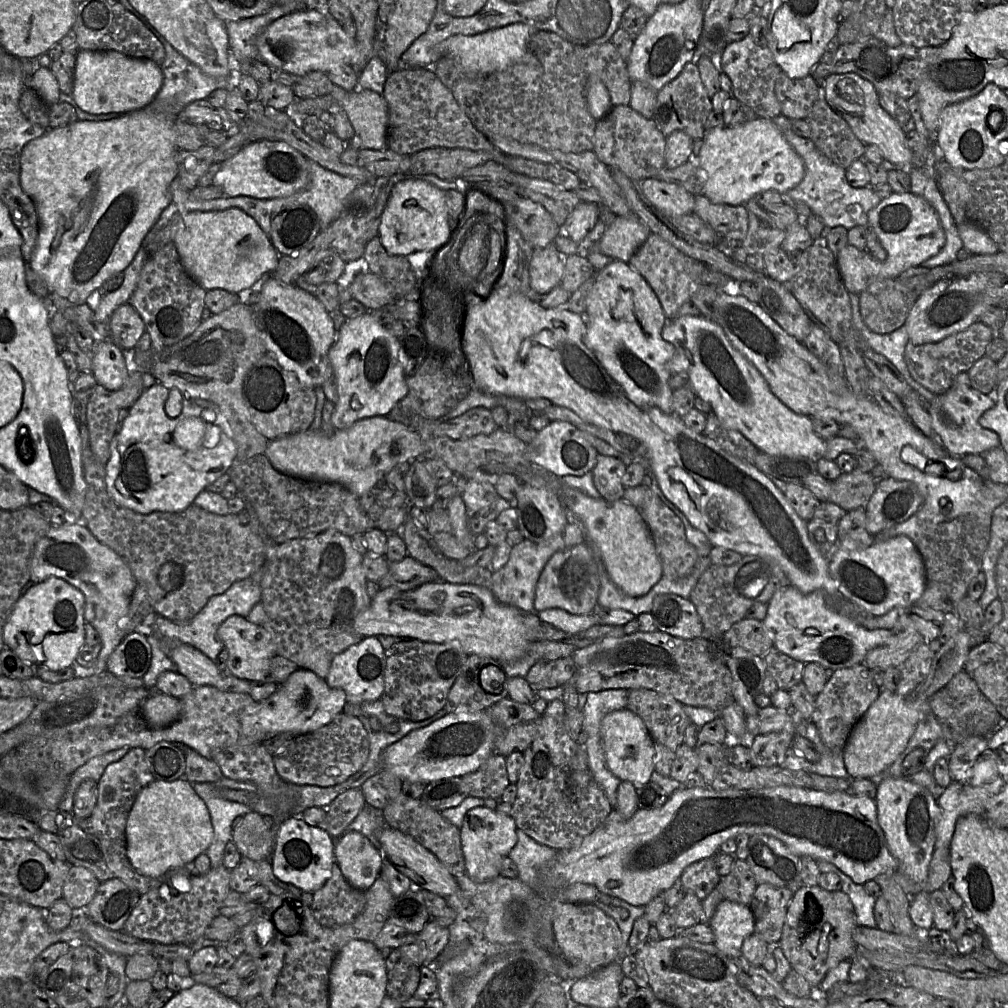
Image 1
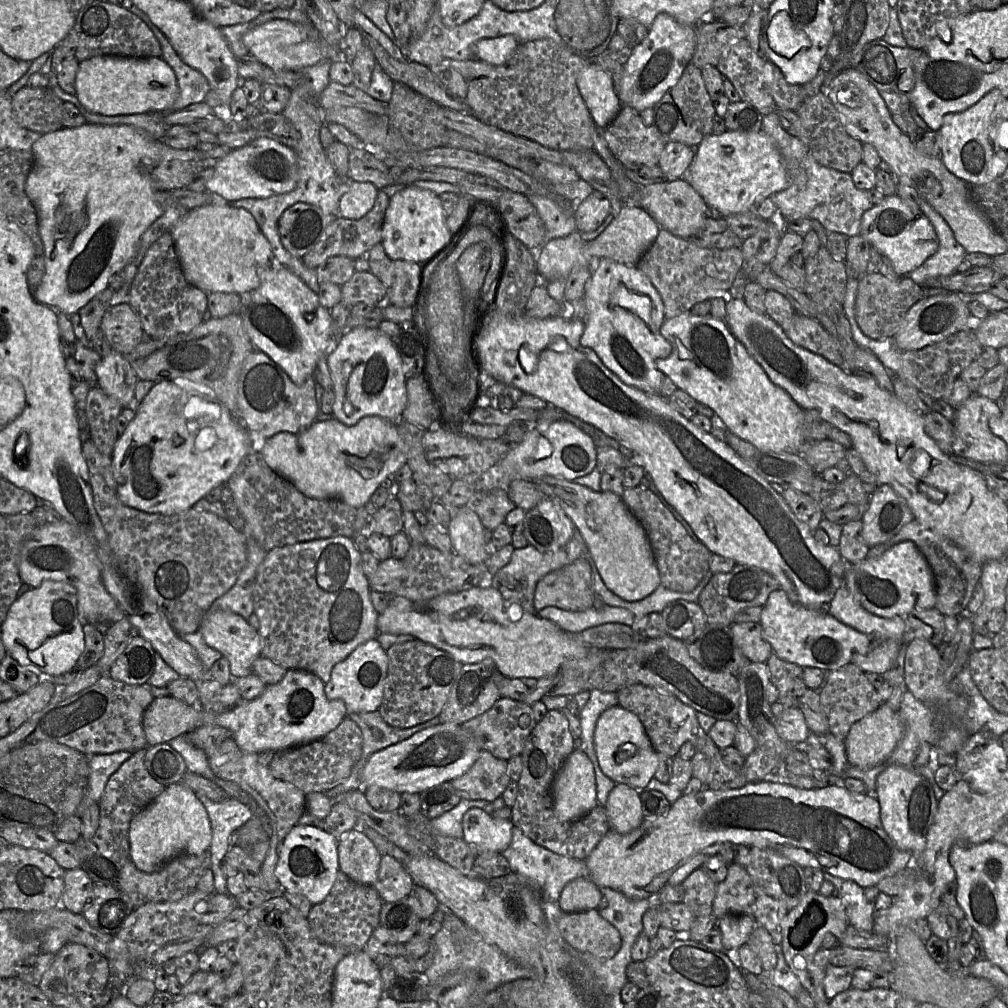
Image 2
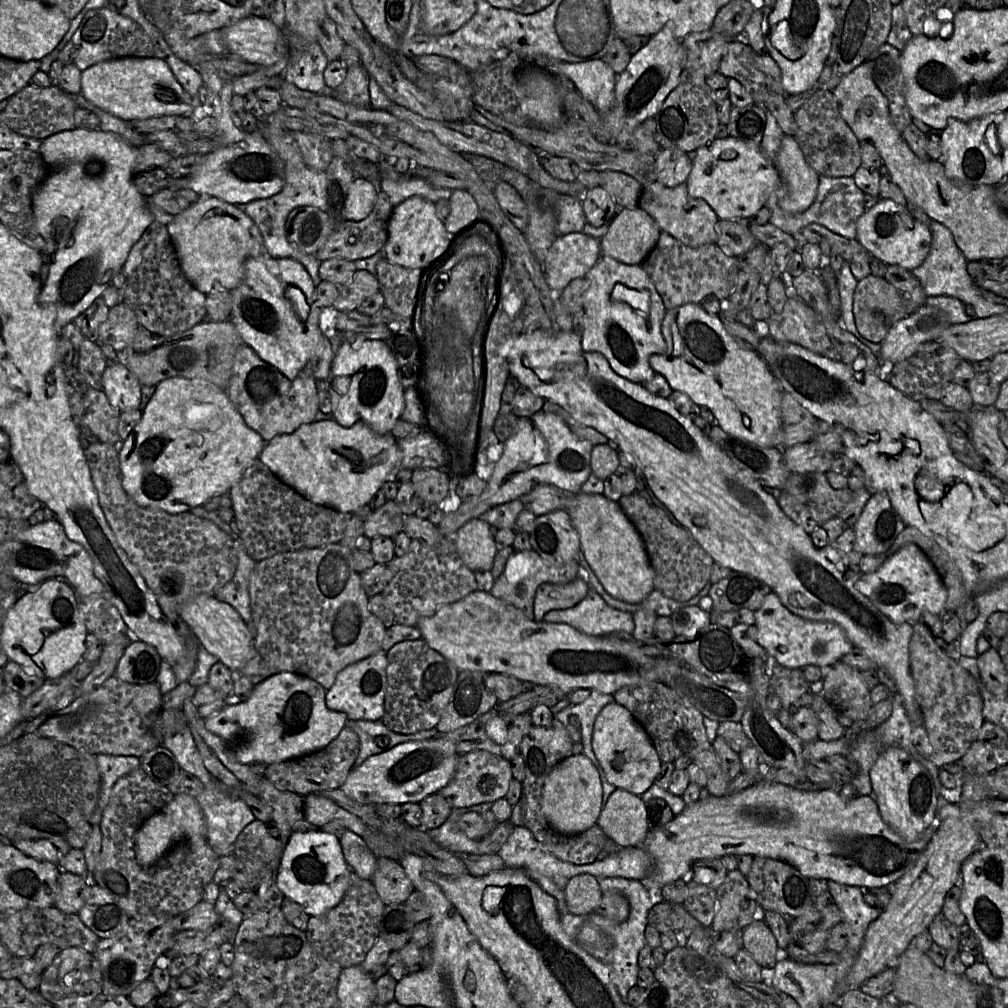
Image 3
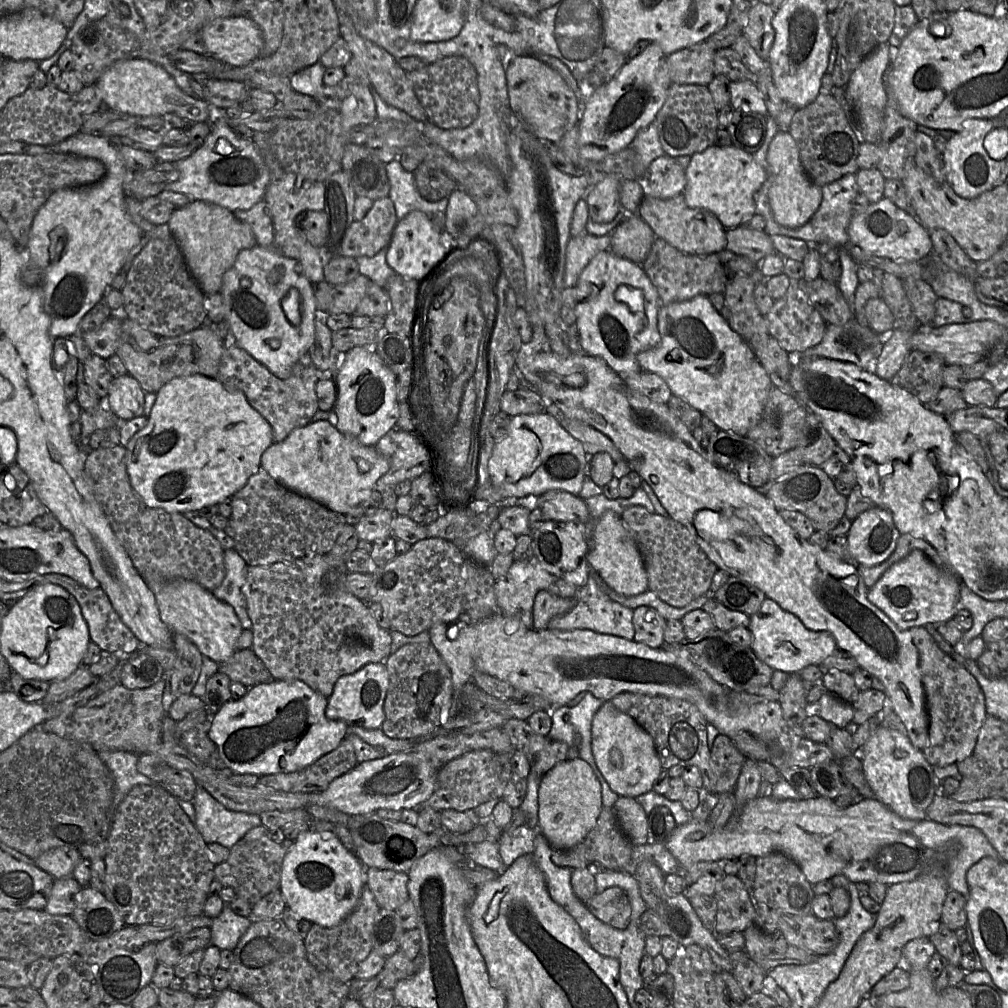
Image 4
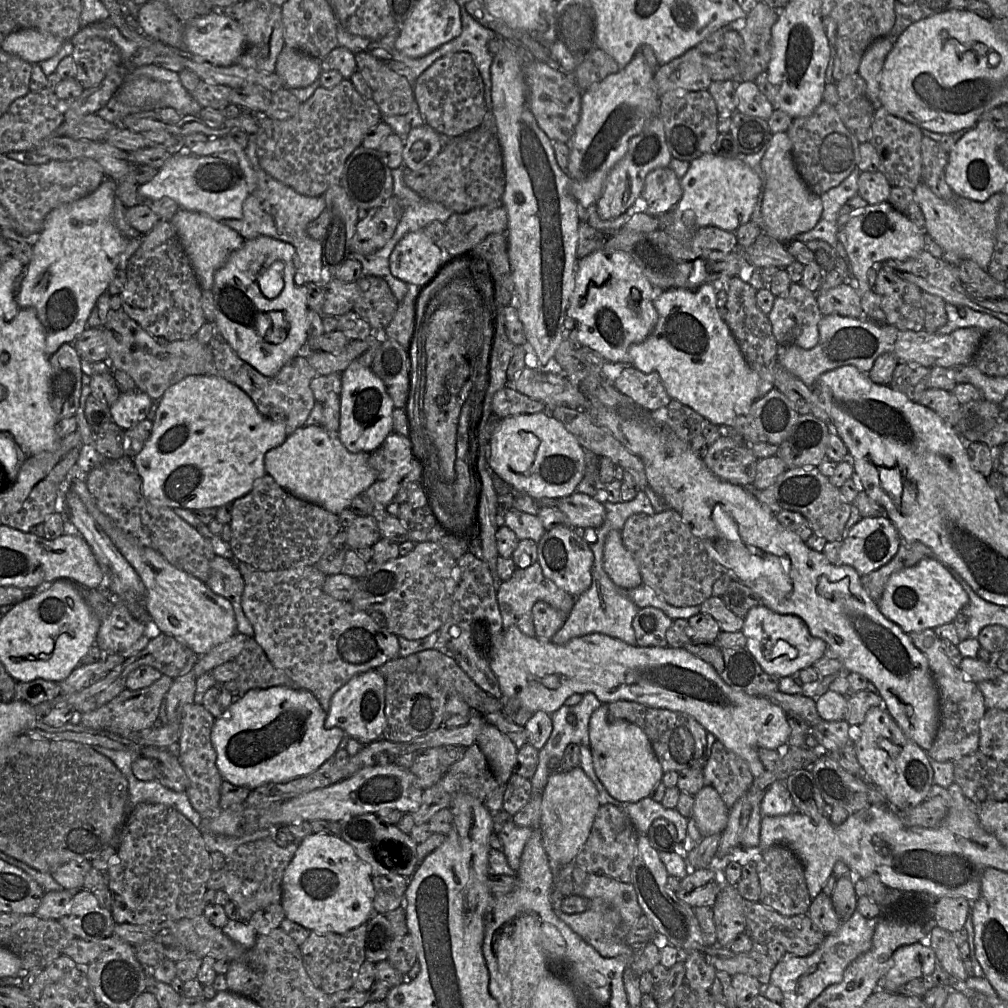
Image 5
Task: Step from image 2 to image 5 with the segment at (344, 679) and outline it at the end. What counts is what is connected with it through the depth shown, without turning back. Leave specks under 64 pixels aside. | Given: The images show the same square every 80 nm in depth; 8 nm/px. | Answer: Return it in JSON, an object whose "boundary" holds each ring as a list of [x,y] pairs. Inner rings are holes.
{"boundary":[[[369,670],[352,677],[332,696],[324,723],[325,728],[341,728],[349,738],[363,745],[383,739],[382,734],[386,725],[385,689],[385,678],[377,670]]]}

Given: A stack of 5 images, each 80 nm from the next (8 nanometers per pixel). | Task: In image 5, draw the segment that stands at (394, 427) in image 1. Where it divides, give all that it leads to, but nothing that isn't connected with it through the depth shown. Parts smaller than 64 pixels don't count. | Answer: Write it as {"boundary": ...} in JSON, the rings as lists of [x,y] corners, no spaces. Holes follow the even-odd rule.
{"boundary":[[[311,425],[297,429],[282,445],[269,450],[264,465],[266,474],[287,492],[339,515],[377,478],[376,471],[368,463],[369,454],[352,453],[342,444],[338,433],[330,433],[322,425]]]}

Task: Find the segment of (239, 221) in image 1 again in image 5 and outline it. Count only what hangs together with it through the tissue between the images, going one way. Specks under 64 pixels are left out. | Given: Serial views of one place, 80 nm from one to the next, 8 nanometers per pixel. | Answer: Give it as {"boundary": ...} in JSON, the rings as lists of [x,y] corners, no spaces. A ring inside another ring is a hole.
{"boundary":[[[179,208],[169,222],[177,233],[199,286],[202,290],[211,290],[214,284],[215,272],[226,263],[233,251],[244,244],[245,239],[223,222],[200,212]]]}

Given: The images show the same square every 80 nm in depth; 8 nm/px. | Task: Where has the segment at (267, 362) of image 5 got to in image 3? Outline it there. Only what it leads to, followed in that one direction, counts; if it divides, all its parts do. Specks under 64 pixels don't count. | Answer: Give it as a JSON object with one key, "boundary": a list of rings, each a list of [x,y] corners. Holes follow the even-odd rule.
{"boundary":[[[266,254],[250,258],[245,263],[245,277],[243,281],[229,292],[232,296],[230,320],[240,334],[243,343],[255,350],[264,361],[276,367],[289,380],[295,379],[315,354],[323,336],[319,325],[323,308],[316,298],[316,288],[304,266],[294,259],[271,258]],[[299,293],[304,295],[309,306],[309,315],[305,321],[300,319],[293,303],[287,297],[289,294],[296,297],[296,300],[300,300]]]}

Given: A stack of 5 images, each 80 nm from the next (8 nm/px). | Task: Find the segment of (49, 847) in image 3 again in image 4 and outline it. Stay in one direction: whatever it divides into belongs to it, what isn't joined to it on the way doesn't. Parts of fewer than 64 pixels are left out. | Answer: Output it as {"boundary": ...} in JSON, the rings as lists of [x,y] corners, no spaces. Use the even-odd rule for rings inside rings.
{"boundary":[[[58,847],[32,860],[36,866],[49,873],[56,880],[72,876],[75,866],[82,858],[74,848]]]}

